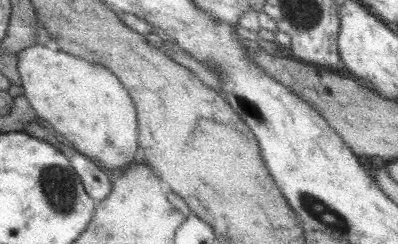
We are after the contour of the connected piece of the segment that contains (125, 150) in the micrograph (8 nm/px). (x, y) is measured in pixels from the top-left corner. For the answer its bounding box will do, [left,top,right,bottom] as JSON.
[16,40,136,170]

